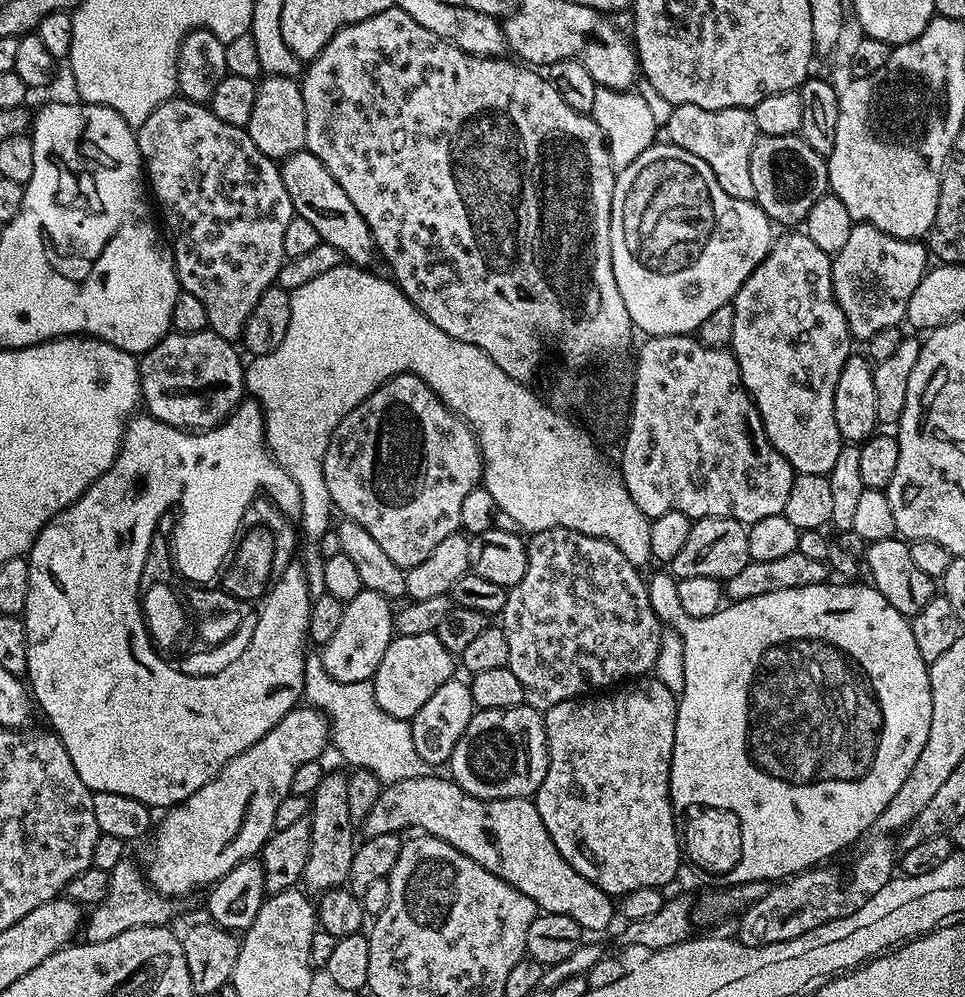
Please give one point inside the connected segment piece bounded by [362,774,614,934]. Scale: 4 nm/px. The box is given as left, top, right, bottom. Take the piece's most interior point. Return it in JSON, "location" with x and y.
{"location":[507,837]}

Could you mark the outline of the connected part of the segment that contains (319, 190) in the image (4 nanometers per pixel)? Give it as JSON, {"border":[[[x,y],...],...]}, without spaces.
{"border":[[[305,148],[281,161],[279,170],[286,192],[290,195],[293,211],[313,225],[321,241],[338,249],[349,263],[357,266],[371,265],[376,251],[369,226],[321,160]]]}

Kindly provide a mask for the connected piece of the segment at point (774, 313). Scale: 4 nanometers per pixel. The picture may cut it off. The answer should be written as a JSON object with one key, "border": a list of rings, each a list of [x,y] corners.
{"border":[[[788,230],[785,232],[788,232],[785,236],[777,235],[773,239],[772,248],[768,252],[767,258],[753,270],[750,278],[746,278],[746,282],[742,282],[736,299],[731,303],[734,310],[734,334],[732,335],[730,351],[738,362],[744,388],[752,395],[752,400],[756,403],[756,409],[762,418],[764,429],[774,446],[774,450],[778,450],[778,454],[782,454],[782,458],[786,458],[786,462],[790,462],[793,473],[827,476],[828,471],[838,459],[842,447],[842,439],[834,418],[834,390],[838,384],[838,376],[846,365],[848,356],[853,351],[852,340],[848,337],[850,329],[846,318],[832,293],[832,256],[827,252],[818,250],[818,246],[814,246],[814,242],[810,242],[810,238],[803,231]]]}

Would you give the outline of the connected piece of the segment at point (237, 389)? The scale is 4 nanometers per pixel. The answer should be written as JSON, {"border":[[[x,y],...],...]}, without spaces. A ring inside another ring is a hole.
{"border":[[[172,330],[161,338],[149,352],[139,357],[140,395],[147,415],[156,420],[166,422],[175,428],[185,430],[203,430],[215,428],[240,405],[245,399],[244,386],[245,361],[240,361],[236,353],[237,345],[230,340],[223,340],[219,334],[211,330]]]}

